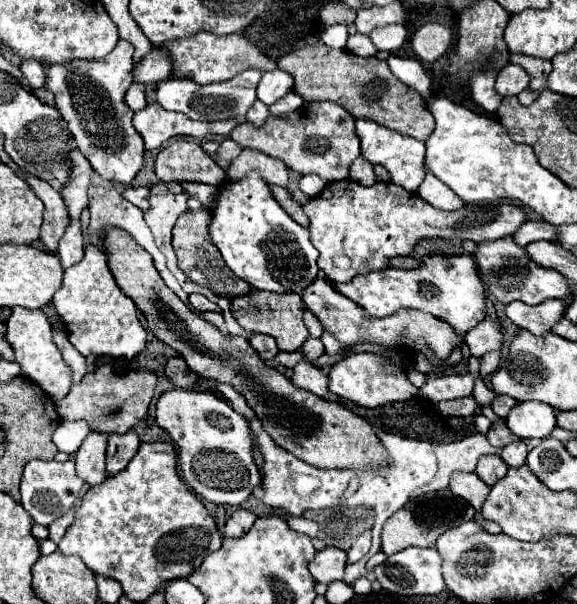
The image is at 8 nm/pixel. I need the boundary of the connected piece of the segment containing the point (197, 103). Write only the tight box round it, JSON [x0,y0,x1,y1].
[155,68,263,122]

